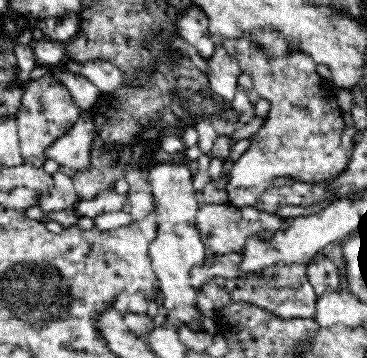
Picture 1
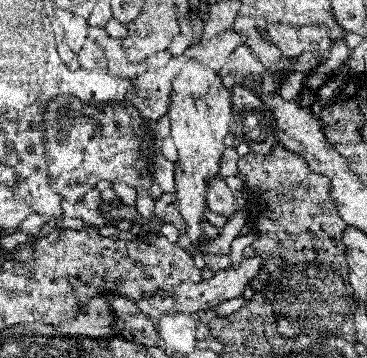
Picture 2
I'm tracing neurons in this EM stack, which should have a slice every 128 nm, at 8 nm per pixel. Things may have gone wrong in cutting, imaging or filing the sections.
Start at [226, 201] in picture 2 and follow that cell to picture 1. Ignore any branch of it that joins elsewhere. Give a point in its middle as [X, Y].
[223, 228]

